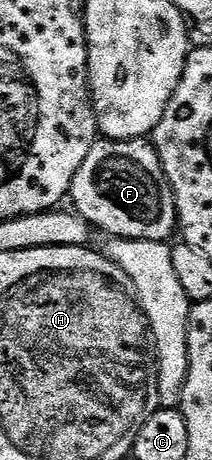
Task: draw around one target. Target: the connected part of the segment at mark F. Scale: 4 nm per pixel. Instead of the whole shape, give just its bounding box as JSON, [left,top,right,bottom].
[71,140,178,242]

